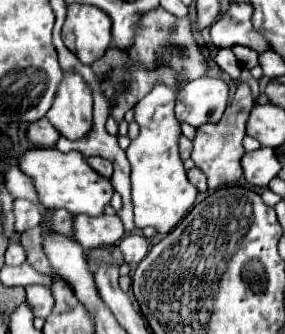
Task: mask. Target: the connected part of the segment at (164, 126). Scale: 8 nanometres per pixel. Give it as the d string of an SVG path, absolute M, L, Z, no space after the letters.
M157 84L143 100L135 104L135 122L141 126L141 132L131 146L127 148L127 158L131 162L131 184L133 184L133 206L135 206L135 226L141 230L145 226L153 226L159 234L169 234L177 222L193 208L197 200L197 186L193 186L183 168L183 160L179 156L179 138L181 138L181 124L175 118L175 90L163 84Z

